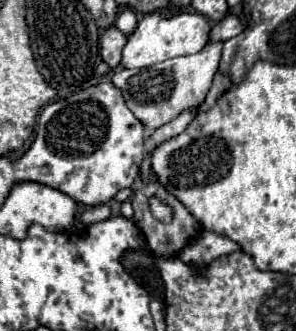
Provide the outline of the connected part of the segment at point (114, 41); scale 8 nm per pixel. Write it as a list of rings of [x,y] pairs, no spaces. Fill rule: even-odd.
[[[109,27],[101,35],[101,57],[109,65],[109,69],[119,67],[121,51],[127,43],[127,35],[123,35],[117,27]]]

